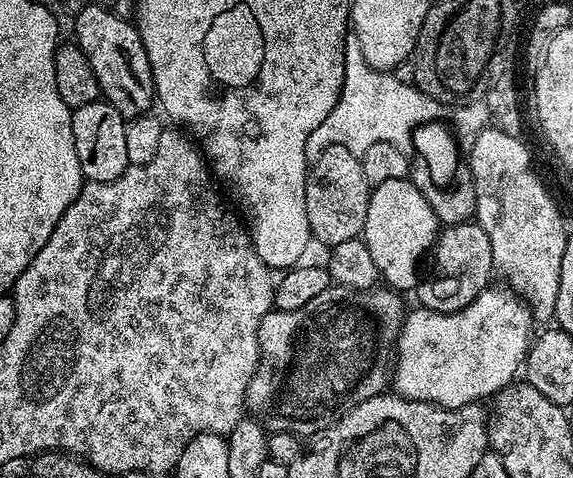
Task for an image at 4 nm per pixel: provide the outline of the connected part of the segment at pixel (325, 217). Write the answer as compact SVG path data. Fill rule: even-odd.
M332 145L309 164L306 176L306 208L310 234L315 240L326 243L327 248L340 245L340 241L359 238L368 217L370 182L364 177L359 156L353 155L344 145Z

